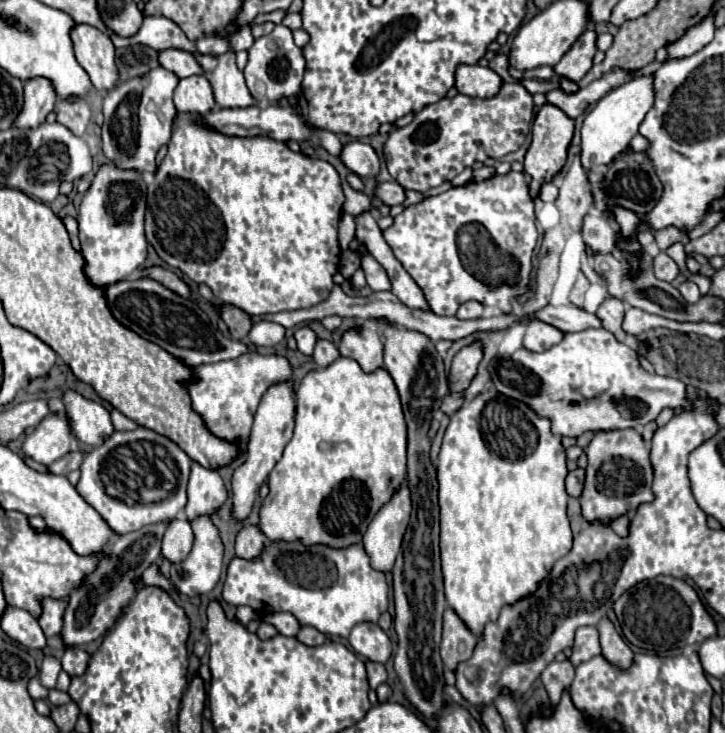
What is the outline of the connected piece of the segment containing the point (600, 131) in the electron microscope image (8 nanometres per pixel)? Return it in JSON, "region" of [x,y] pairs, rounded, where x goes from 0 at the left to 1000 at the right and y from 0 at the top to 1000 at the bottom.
{"region":[[[881,102],[870,111],[859,113],[857,119],[848,119],[840,124],[826,141],[818,146],[818,151],[807,160],[801,173],[801,222],[807,231],[821,225],[834,225],[846,220],[868,192],[879,184],[881,171],[887,168],[890,157],[903,141],[903,124],[901,124],[901,102]]]}

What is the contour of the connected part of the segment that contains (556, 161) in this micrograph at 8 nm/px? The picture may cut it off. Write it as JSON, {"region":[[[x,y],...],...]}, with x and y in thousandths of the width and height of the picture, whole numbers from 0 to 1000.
{"region":[[[757,141],[749,143],[743,149],[741,160],[738,160],[738,168],[735,168],[735,192],[732,192],[732,198],[727,203],[727,211],[724,211],[724,220],[721,220],[724,236],[732,239],[730,263],[732,263],[735,271],[743,269],[746,252],[763,247],[763,241],[777,231],[788,187],[790,187],[790,162],[785,162],[774,149],[757,143]]]}

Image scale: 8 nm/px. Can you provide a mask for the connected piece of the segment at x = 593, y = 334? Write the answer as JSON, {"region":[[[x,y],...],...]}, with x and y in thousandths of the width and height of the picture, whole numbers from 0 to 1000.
{"region":[[[807,449],[807,452],[799,452],[799,454],[779,454],[779,460],[777,460],[774,468],[768,468],[768,471],[763,471],[763,473],[746,479],[746,482],[735,482],[735,479],[719,473],[716,479],[710,479],[710,482],[702,484],[702,487],[686,487],[686,490],[680,490],[677,498],[674,498],[674,506],[677,506],[680,523],[683,523],[683,528],[686,528],[688,536],[694,536],[694,539],[699,539],[699,542],[708,542],[708,544],[713,544],[713,547],[721,547],[721,550],[727,550],[732,558],[738,558],[741,566],[754,569],[754,572],[760,574],[760,588],[763,588],[766,593],[799,596],[799,593],[807,591],[807,588],[843,588],[843,585],[865,585],[865,583],[892,580],[892,577],[901,574],[901,572],[909,566],[909,561],[917,558],[917,555],[928,555],[928,558],[931,558],[931,555],[945,555],[945,558],[953,558],[953,553],[956,553],[956,547],[945,547],[945,523],[939,523],[937,517],[928,517],[928,514],[912,514],[912,512],[906,512],[906,509],[892,506],[892,503],[884,498],[884,492],[881,492],[881,482],[879,482],[876,476],[870,476],[870,473],[854,468],[854,465],[851,465],[840,452],[834,452],[834,449]]]}

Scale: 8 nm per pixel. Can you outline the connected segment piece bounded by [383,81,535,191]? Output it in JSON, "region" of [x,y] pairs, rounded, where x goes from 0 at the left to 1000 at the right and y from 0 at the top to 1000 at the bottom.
{"region":[[[713,111],[713,113],[694,113],[691,124],[680,130],[680,135],[658,135],[630,127],[625,135],[611,132],[603,141],[594,141],[572,154],[570,165],[559,173],[545,173],[537,181],[537,190],[528,201],[531,225],[537,231],[537,239],[559,258],[570,261],[592,261],[614,247],[622,247],[628,239],[633,239],[641,228],[650,228],[655,220],[669,220],[672,214],[691,217],[705,206],[713,206],[735,168],[735,130]]]}

